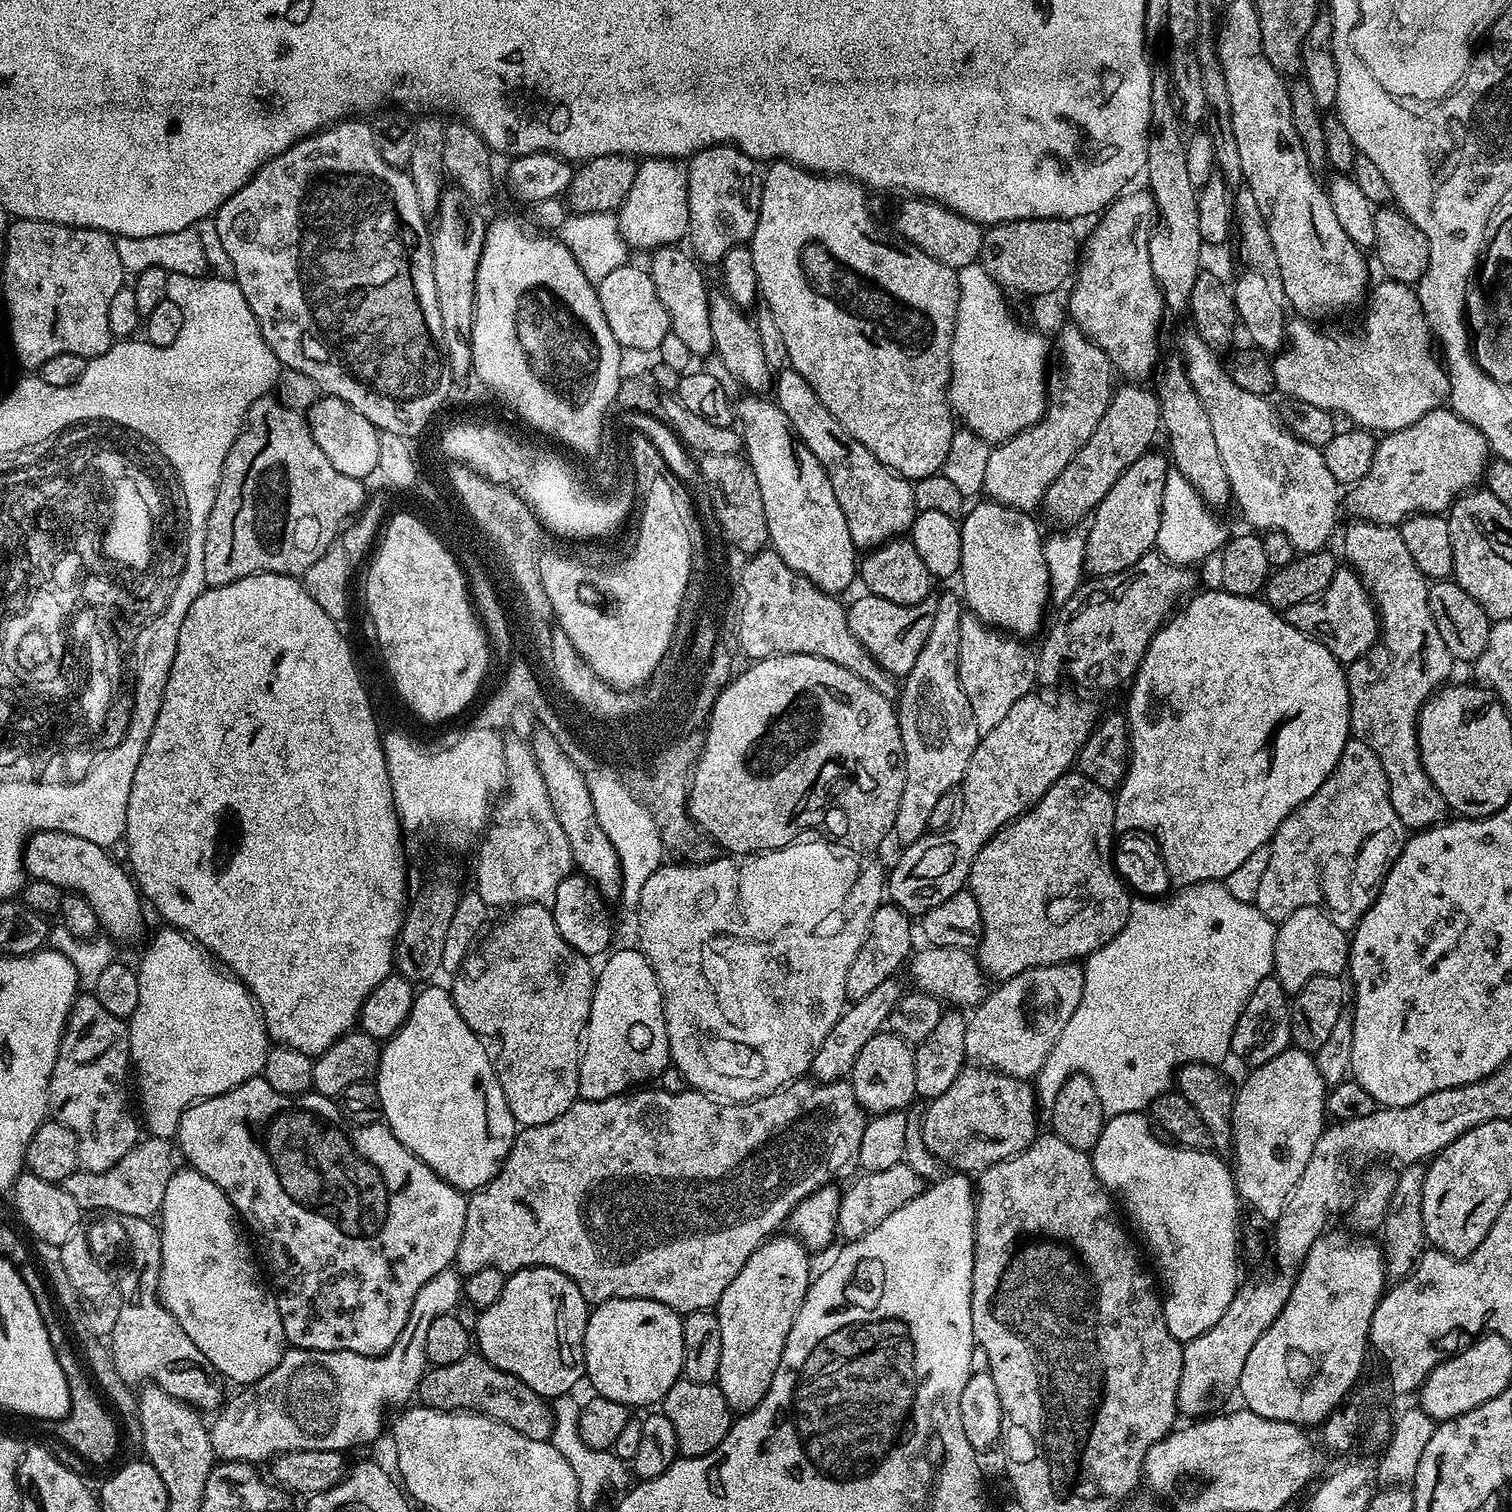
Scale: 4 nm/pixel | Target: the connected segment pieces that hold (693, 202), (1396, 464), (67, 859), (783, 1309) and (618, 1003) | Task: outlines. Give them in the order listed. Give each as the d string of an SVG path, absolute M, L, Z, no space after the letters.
M712 144L691 157L686 164L688 170L688 234L687 243L692 243L691 251L697 261L705 265L719 265L720 259L730 250L747 245L751 241L758 214L760 213L760 186L762 172L757 161L731 144Z
M1451 407L1431 408L1416 424L1406 426L1397 432L1390 432L1379 437L1370 470L1357 484L1351 485L1346 496L1346 508L1353 512L1353 517L1369 520L1372 524L1390 524L1399 526L1410 516L1419 516L1422 512L1447 513L1458 497L1475 489L1476 484L1485 479L1490 463L1490 449L1484 435L1470 422L1462 420Z
M34 832L24 846L24 869L33 880L54 882L62 890L77 892L94 906L101 929L113 941L136 940L144 928L140 913L142 896L135 880L118 861L112 860L107 847L65 832Z
M791 1234L780 1235L765 1239L752 1251L746 1266L726 1286L714 1309L718 1326L722 1326L722 1362L718 1362L715 1383L720 1385L729 1408L736 1414L747 1414L766 1398L786 1338L790 1338L794 1318L798 1318L798 1310L808 1293L809 1249Z
M620 948L607 957L604 969L596 976L596 989L592 995L592 1005L588 1015L588 1027L582 1037L580 1054L579 1099L601 1100L618 1096L622 1092L644 1086L647 1080L655 1081L662 1070L670 1067L668 1035L664 1021L664 999L658 986L658 978L645 958L644 953L632 948Z

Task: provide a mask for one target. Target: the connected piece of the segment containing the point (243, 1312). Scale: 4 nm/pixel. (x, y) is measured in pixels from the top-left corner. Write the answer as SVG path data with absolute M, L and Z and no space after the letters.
M184 1166L181 1172L180 1169L173 1171L170 1182L166 1182L166 1198L158 1213L158 1227L162 1246L158 1295L166 1311L175 1318L178 1326L182 1326L182 1330L186 1330L186 1334L190 1334L190 1342L194 1342L194 1346L210 1358L221 1376L231 1383L233 1380L240 1384L236 1386L251 1386L270 1374L270 1370L282 1362L286 1347L282 1318L278 1314L275 1295L258 1267L257 1257L254 1252L252 1257L247 1242L240 1237L238 1213L228 1195L214 1186L210 1178L198 1174L190 1166Z

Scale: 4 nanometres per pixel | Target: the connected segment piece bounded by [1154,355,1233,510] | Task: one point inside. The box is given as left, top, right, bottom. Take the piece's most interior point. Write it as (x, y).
(1190, 437)

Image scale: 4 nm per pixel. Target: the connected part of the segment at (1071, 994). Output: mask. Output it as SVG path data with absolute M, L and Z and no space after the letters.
M1065 962L1063 964L1051 964L1050 966L1038 966L1030 970L1022 970L1022 974L1012 976L1010 979L997 983L984 997L981 1004L977 1004L971 1009L967 1017L966 1026L966 1057L973 1065L983 1066L997 1072L1004 1072L1007 1076L1017 1076L1020 1080L1028 1080L1035 1077L1036 1073L1042 1070L1042 1062L1046 1062L1046 1054L1054 1050L1054 1042L1058 1042L1058 1034L1062 1034L1062 1029L1066 1027L1066 1022L1070 1022L1070 1014L1078 1010L1078 1002L1082 998L1082 986L1084 985L1084 969L1079 963Z

